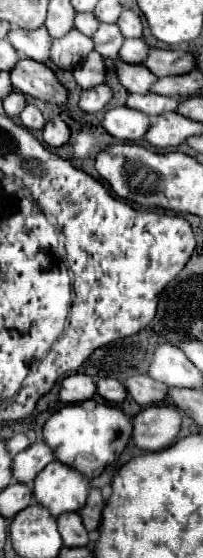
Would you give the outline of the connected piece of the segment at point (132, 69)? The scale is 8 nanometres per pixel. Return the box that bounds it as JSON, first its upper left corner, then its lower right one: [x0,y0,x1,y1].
[115,60,157,94]

